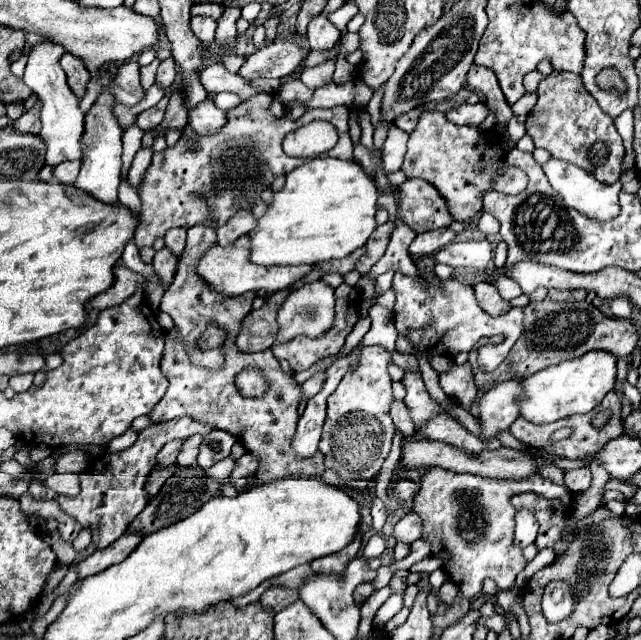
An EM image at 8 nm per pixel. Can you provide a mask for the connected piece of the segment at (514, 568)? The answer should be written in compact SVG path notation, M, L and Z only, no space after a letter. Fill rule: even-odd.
M442 468L426 470L420 478L420 492L414 496L410 510L422 516L424 538L432 542L432 554L444 562L442 568L452 580L460 582L464 598L478 596L482 592L482 582L488 578L500 582L500 590L512 589L516 586L518 572L522 572L528 562L524 560L522 550L512 544L516 508L510 504L510 498L522 492L534 492L567 504L567 500L572 500L572 492L538 474L522 480L480 478L480 486L470 486L466 482L472 482L472 478Z

